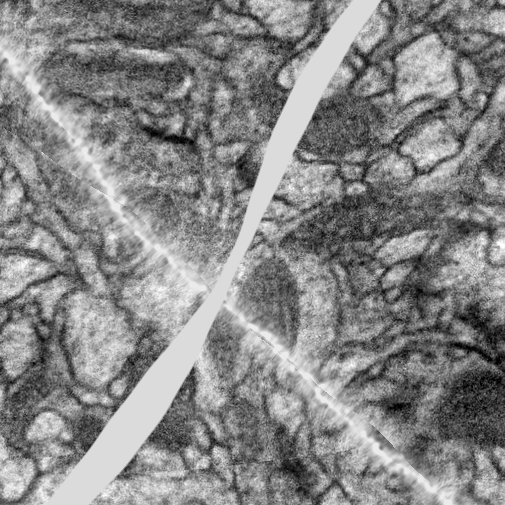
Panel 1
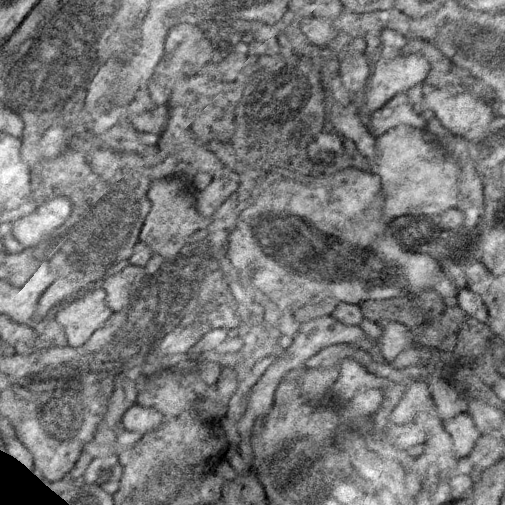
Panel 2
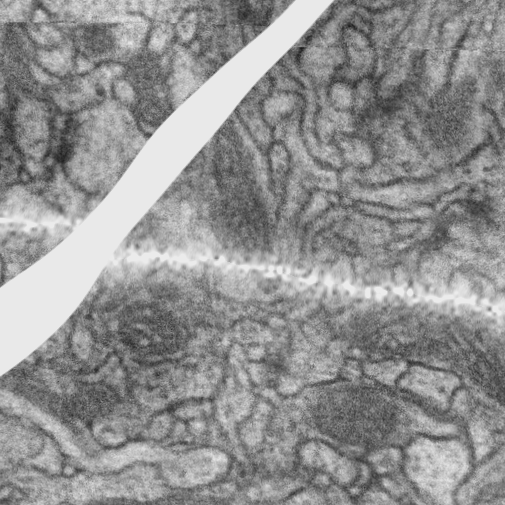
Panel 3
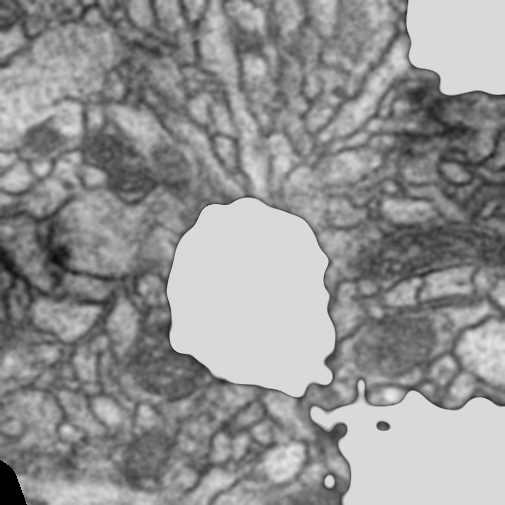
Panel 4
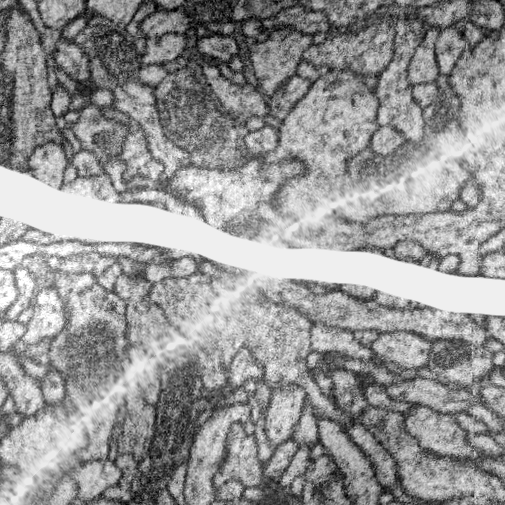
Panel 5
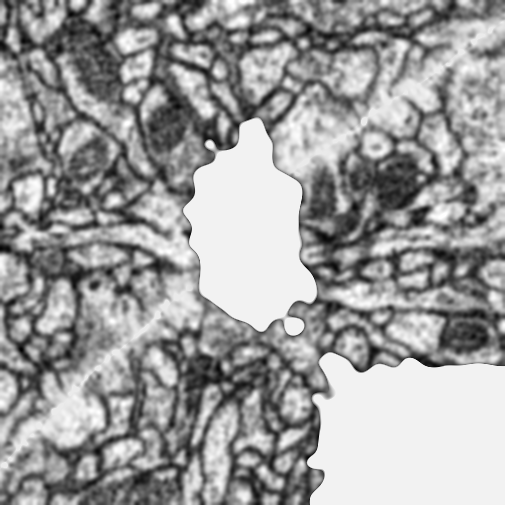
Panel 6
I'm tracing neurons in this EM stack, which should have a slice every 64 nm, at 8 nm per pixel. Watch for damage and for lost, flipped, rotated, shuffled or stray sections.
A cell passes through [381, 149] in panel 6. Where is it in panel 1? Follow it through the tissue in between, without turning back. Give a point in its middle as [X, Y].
[118, 389]

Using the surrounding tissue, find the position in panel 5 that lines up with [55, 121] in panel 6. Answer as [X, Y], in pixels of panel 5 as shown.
[72, 99]

